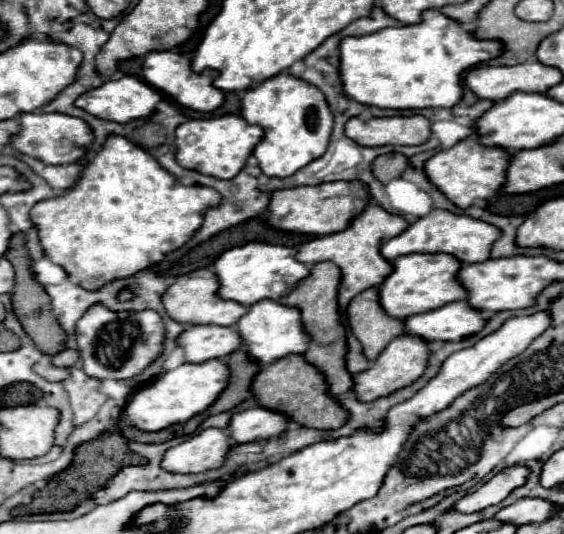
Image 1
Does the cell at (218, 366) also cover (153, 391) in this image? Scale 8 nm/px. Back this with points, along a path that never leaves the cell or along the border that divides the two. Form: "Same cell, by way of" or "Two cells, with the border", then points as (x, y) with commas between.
Same cell, by way of (163, 392)

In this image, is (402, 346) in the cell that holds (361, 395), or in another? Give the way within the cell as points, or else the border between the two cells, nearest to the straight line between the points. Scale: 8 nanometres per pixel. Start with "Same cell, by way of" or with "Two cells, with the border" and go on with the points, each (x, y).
Same cell, by way of (361, 393)

